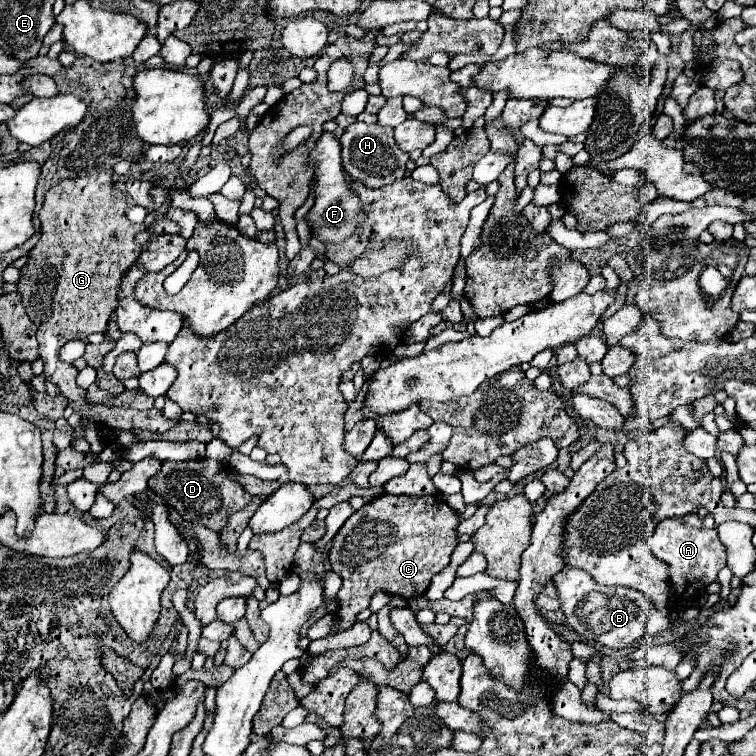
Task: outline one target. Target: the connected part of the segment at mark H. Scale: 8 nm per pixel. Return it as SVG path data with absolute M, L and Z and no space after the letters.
M355 121L349 127L345 127L341 137L341 147L343 147L343 169L355 181L367 187L385 187L405 175L405 163L409 155L397 147L393 139L393 127L383 127L377 123L367 125L367 123Z

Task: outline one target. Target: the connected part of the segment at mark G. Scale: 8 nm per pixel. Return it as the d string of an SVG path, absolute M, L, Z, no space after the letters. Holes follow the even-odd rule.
M111 171L82 175L75 181L61 181L45 195L39 211L41 239L29 251L29 261L21 269L17 291L23 297L23 307L37 325L39 357L45 363L45 377L59 385L61 395L67 397L69 407L81 415L93 417L111 429L147 429L151 433L165 433L175 423L165 419L159 409L137 411L113 407L105 403L89 403L85 389L75 381L77 369L57 359L59 347L71 339L87 339L91 333L105 333L111 313L117 307L121 275L135 263L141 245L133 241L135 233L146 229L133 224L127 215L125 195L113 187ZM117 253L117 255L111 255Z

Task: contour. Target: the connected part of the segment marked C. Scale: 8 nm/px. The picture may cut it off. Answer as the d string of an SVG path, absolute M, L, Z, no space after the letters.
M381 495L371 503L363 505L355 511L333 537L333 547L329 553L331 569L341 575L343 587L337 593L339 599L339 623L337 631L349 629L357 621L357 613L369 607L369 599L375 591L387 591L391 595L399 595L403 599L421 597L431 583L431 577L443 571L449 565L449 557L457 547L457 533L455 525L459 523L459 515L445 503L445 499L437 495Z

